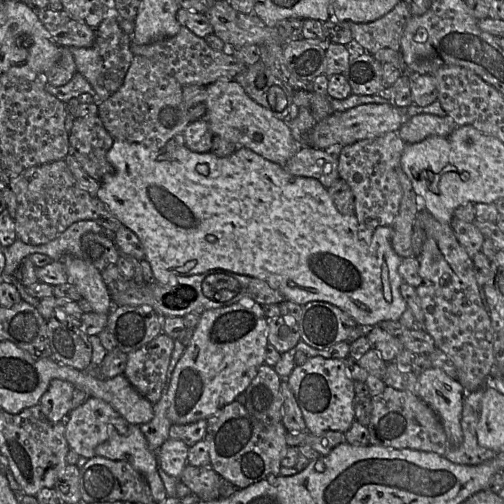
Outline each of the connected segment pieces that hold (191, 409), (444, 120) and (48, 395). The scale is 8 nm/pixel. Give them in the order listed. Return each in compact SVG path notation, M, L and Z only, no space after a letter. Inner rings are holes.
M250 299L201 314L170 382L168 417L172 424L207 420L245 391L265 361L268 322L263 307Z
M418 114L408 119L398 130L406 144L421 142L430 136L448 136L458 127L448 115Z
M53 379L40 399L39 406L45 417L53 422L65 422L71 411L75 387L67 381Z

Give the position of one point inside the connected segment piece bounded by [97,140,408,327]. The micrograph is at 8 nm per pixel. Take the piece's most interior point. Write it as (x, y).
(193, 212)

